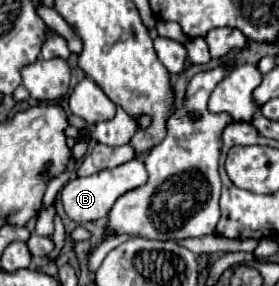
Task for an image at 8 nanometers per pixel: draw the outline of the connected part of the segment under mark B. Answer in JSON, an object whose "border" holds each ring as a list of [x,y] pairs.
{"border":[[[133,158],[117,168],[111,168],[111,170],[103,170],[103,172],[97,172],[93,176],[87,176],[87,178],[81,178],[77,176],[75,180],[69,180],[59,196],[61,196],[61,202],[63,202],[63,208],[67,212],[67,216],[71,220],[75,220],[77,224],[85,224],[85,222],[91,222],[91,220],[99,220],[99,218],[105,218],[113,206],[113,202],[123,196],[125,192],[129,190],[135,190],[137,186],[143,186],[147,182],[147,170],[143,166],[143,160],[139,158]]]}

